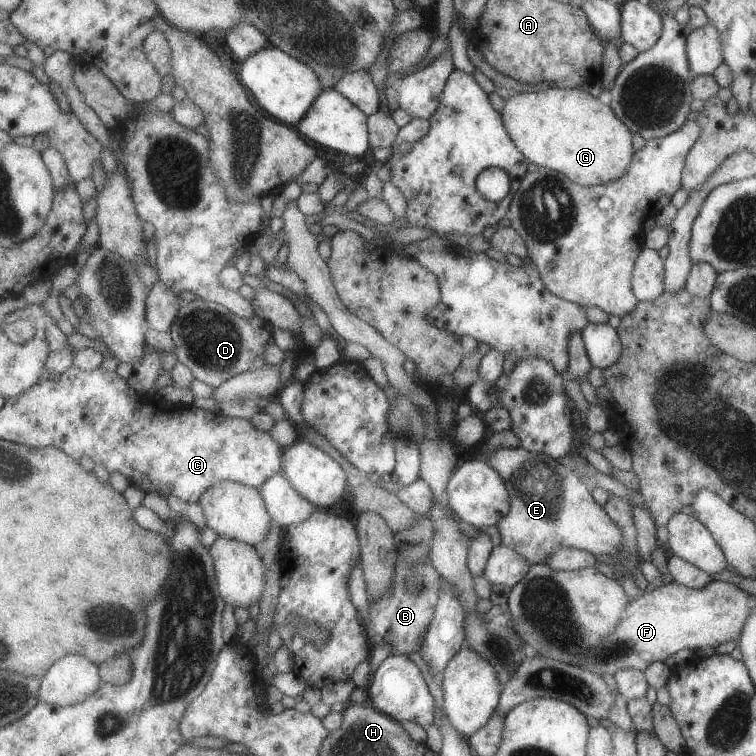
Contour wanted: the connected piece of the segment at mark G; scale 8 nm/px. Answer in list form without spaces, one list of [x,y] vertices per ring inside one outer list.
[[[553,87],[538,93],[513,93],[502,111],[507,130],[530,163],[547,167],[578,185],[590,187],[605,184],[624,175],[633,155],[632,132],[616,117],[609,105],[603,104],[582,88]]]

